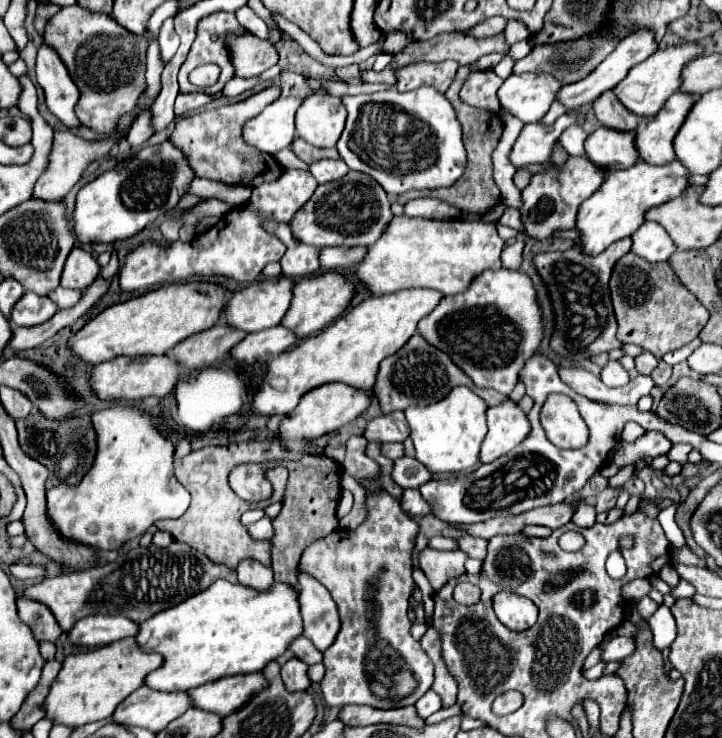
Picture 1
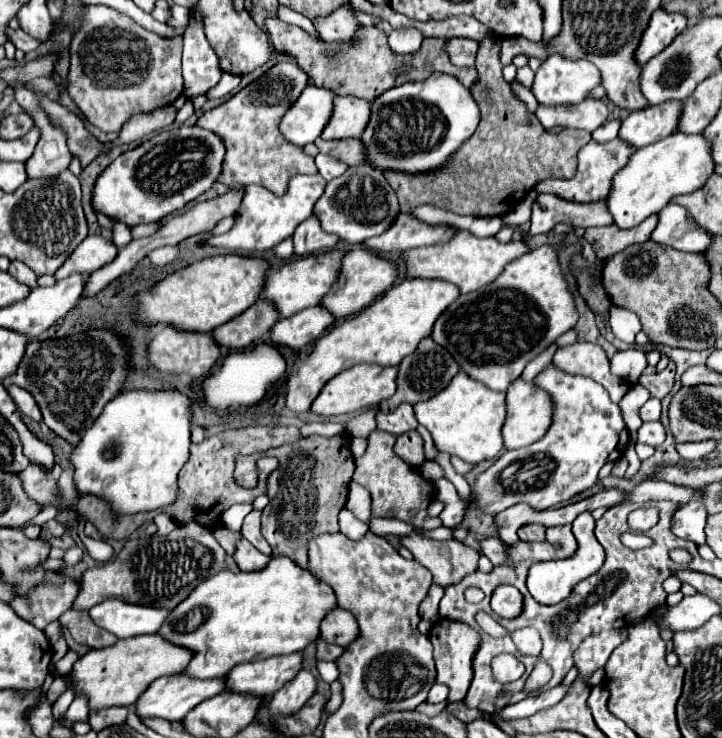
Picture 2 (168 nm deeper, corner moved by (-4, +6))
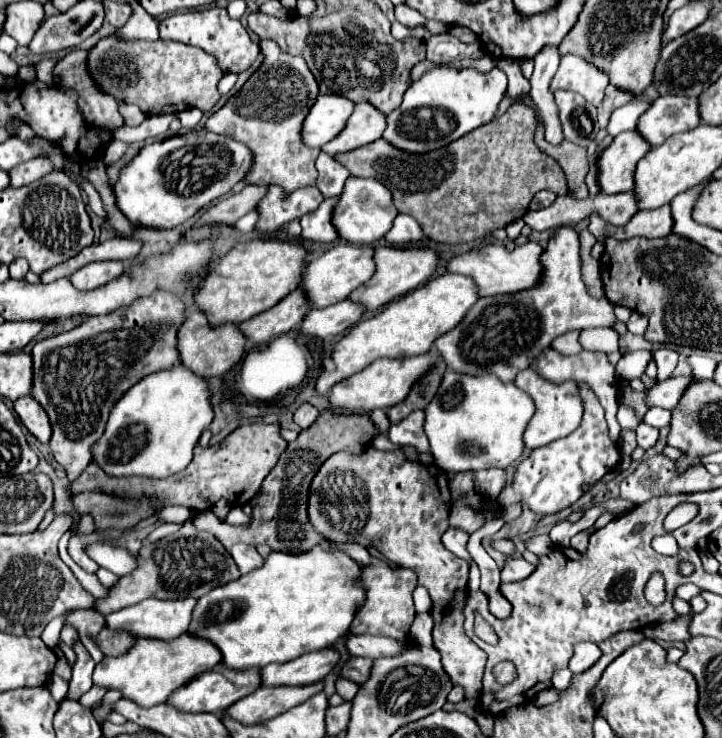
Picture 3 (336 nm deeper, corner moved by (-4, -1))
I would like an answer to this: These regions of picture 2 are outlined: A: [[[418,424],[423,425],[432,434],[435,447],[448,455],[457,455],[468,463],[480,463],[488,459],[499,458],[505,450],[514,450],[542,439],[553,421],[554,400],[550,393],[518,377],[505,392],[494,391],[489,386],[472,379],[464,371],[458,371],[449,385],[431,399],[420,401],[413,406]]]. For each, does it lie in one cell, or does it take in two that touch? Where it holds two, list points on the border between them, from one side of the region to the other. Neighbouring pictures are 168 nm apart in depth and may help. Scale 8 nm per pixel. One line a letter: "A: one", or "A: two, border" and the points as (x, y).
A: two, border (505, 392), (506, 413), (501, 427), (502, 444), (505, 449)

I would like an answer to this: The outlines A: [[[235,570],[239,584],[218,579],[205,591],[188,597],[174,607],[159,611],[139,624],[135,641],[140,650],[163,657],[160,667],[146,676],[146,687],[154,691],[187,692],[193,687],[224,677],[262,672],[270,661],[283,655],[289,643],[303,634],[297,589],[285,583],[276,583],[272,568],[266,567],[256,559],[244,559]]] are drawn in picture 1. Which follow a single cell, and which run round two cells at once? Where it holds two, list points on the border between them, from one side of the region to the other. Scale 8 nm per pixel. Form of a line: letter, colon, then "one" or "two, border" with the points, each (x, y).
A: two, border (274, 581), (268, 588), (260, 590), (246, 586), (243, 583), (239, 584)

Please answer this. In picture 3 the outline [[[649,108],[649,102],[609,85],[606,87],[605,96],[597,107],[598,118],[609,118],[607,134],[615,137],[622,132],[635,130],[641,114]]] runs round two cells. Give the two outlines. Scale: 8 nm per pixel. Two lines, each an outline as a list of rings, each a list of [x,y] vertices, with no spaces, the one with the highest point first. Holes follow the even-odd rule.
[[[609,85],[606,87],[605,96],[601,104],[597,107],[598,118],[611,119],[611,114],[614,112],[614,109],[619,106],[625,106],[628,102],[631,102],[632,99],[635,99],[635,97],[624,91],[619,91],[619,89],[613,85]]]
[[[641,98],[632,99],[625,106],[619,106],[614,109],[611,114],[611,119],[608,122],[607,134],[615,137],[622,132],[628,132],[635,130],[635,125],[637,125],[638,119],[640,119],[641,114],[646,112],[649,108],[649,102],[643,101]]]

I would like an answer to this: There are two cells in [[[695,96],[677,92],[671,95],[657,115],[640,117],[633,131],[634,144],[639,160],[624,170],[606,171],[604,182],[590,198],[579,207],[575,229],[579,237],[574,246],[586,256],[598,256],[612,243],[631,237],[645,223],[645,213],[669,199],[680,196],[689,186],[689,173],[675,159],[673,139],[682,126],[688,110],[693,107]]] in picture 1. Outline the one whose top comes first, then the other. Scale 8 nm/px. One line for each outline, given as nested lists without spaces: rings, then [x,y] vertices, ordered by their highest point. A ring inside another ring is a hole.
[[[674,93],[657,115],[639,118],[633,135],[640,162],[658,166],[672,163],[675,158],[673,139],[695,98],[689,93]]]
[[[675,158],[667,165],[654,165],[637,160],[633,167],[606,171],[604,182],[590,198],[579,207],[575,229],[579,237],[574,246],[586,256],[598,256],[612,243],[631,237],[645,223],[645,213],[669,199],[680,196],[687,187],[689,173]]]

